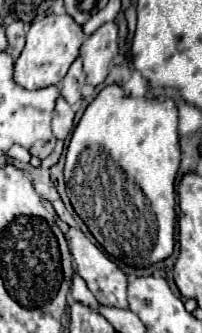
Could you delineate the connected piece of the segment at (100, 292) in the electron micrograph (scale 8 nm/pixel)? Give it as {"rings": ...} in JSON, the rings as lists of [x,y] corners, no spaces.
{"rings":[[[80,227],[68,229],[68,243],[76,261],[76,271],[86,281],[96,301],[108,307],[128,307],[126,273],[120,265],[98,249]]]}

